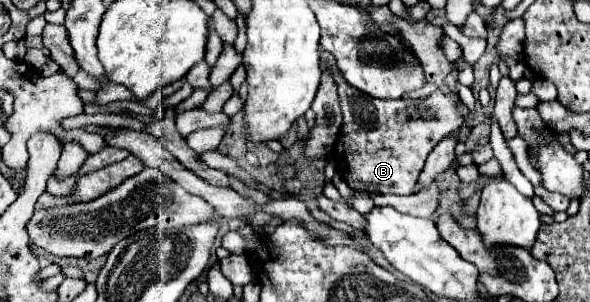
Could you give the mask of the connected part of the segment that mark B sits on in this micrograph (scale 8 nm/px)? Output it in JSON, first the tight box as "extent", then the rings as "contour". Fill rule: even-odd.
{"extent":[321,51,463,195],"contour":[[[323,51],[321,61],[327,65],[337,83],[343,111],[343,125],[337,143],[337,165],[341,177],[355,191],[411,195],[419,181],[419,173],[423,171],[427,153],[431,153],[431,149],[453,129],[461,127],[463,121],[457,115],[457,105],[462,103],[460,97],[443,95],[439,91],[425,99],[391,101],[367,97],[367,93],[359,93],[353,85],[347,85],[347,81],[343,81],[343,75],[339,75],[331,53]],[[409,105],[415,105],[417,109],[413,113],[407,113]],[[425,113],[431,113],[433,117],[425,119]]]}

